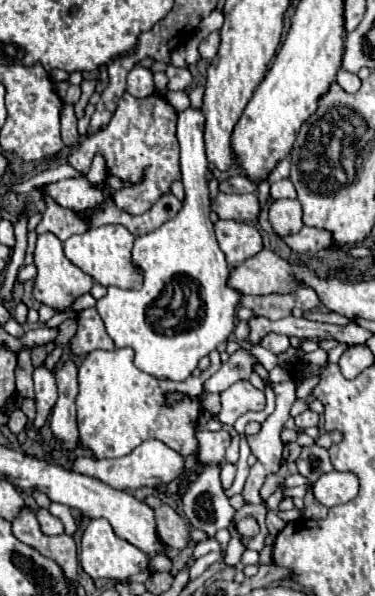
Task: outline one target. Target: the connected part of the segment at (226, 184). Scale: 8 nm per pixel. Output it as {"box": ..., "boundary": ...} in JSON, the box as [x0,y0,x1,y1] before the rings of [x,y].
{"box":[218,176,258,194],"boundary":[[[232,176],[228,180],[222,180],[218,184],[220,192],[232,192],[232,194],[248,194],[248,192],[258,192],[258,186],[254,182],[250,182],[244,176]]]}

